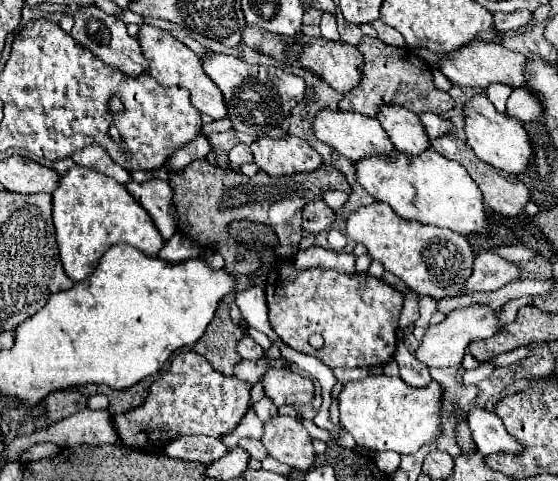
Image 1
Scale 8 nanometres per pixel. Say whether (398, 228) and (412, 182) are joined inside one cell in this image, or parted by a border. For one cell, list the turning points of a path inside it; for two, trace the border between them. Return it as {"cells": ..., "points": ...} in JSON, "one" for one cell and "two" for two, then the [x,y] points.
{"cells":"two","points":[[376,201],[386,202],[405,220],[419,221],[423,224],[439,226],[439,228],[446,228],[469,236]]}

